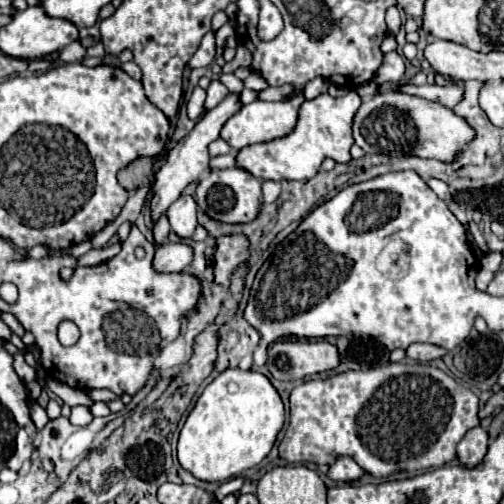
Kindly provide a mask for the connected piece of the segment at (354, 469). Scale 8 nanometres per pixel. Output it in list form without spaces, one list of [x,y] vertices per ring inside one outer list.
[[[338,457],[332,465],[330,465],[330,469],[328,469],[328,477],[332,479],[332,481],[340,481],[340,483],[344,483],[344,481],[354,481],[354,479],[358,479],[358,477],[362,477],[362,467],[358,467],[358,463],[354,461],[354,459],[350,459],[350,457]]]

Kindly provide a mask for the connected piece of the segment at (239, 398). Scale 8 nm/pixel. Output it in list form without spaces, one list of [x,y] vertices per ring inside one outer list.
[[[226,369],[198,397],[178,439],[178,461],[200,481],[224,483],[258,465],[284,425],[284,405],[272,383],[256,371]]]

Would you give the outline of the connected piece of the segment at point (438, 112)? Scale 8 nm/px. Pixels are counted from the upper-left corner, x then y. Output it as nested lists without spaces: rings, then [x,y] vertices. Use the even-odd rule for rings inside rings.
[[[382,93],[364,99],[354,115],[352,123],[354,141],[366,153],[386,153],[386,155],[420,155],[436,157],[440,161],[450,161],[470,139],[474,139],[472,127],[450,109],[440,103],[402,95],[402,93]]]

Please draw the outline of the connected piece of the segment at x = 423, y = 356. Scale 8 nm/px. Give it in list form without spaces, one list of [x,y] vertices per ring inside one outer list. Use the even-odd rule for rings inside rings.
[[[412,343],[406,349],[406,357],[412,359],[412,361],[420,361],[420,363],[428,363],[428,361],[440,359],[444,355],[446,355],[446,351],[442,347],[436,347],[436,345],[430,345],[430,343]]]

